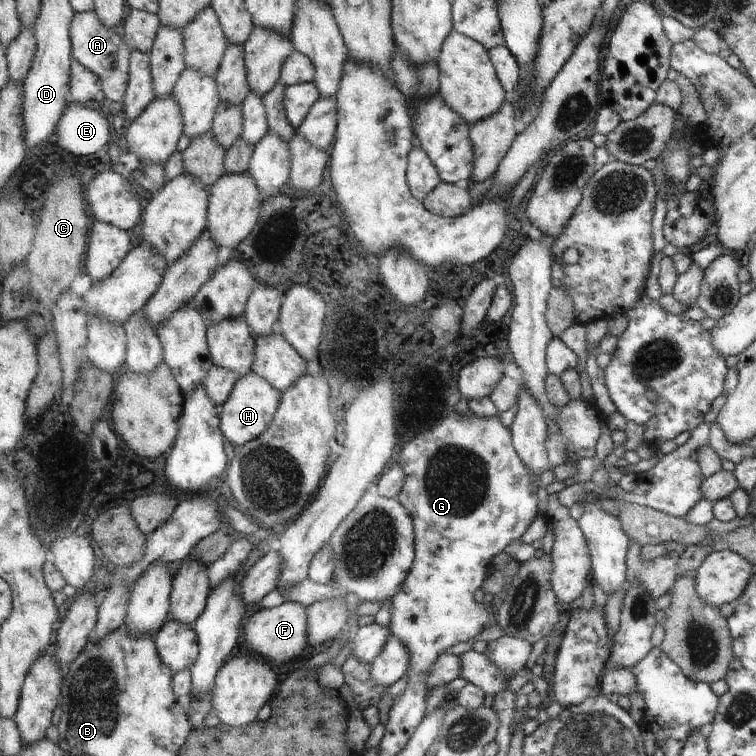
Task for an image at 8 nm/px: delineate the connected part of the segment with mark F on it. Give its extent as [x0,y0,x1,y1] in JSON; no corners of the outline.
[243,601,309,665]

